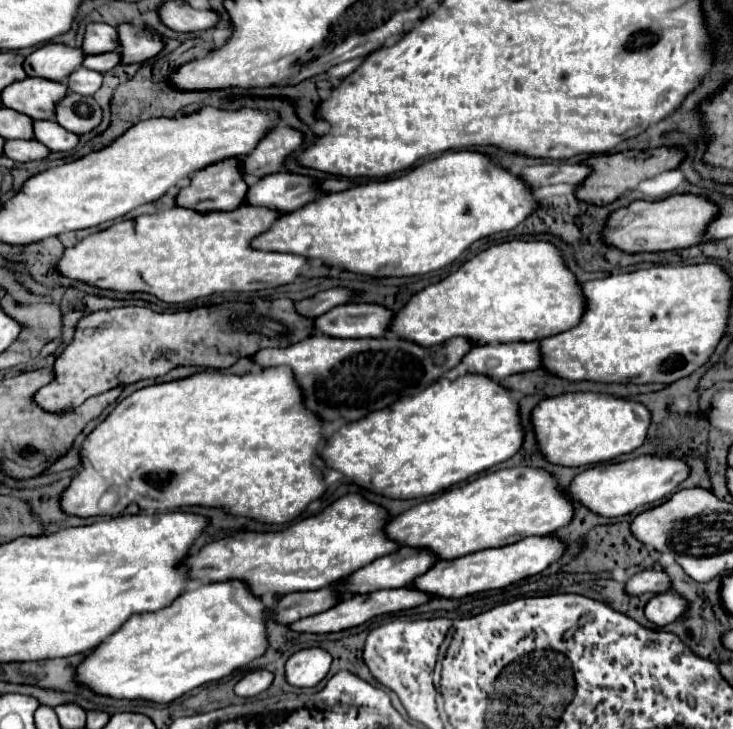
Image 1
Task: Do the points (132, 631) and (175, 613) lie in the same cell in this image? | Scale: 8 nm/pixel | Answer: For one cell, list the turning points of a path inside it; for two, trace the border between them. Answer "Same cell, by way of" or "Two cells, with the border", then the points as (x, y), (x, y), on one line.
Same cell, by way of (154, 626)

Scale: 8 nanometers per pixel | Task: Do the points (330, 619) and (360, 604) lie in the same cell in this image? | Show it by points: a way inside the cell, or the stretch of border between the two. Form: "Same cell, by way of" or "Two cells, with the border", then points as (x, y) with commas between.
Same cell, by way of (350, 618)

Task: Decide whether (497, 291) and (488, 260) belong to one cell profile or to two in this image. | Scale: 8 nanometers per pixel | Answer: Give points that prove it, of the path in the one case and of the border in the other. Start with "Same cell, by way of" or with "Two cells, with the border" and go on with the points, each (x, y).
Same cell, by way of (490, 281), (480, 273)

